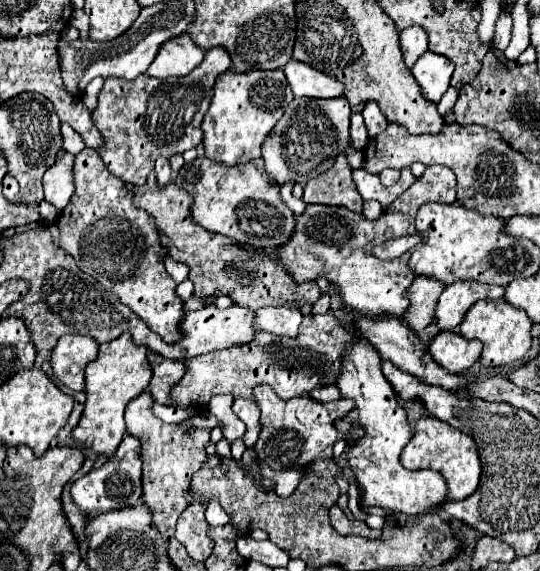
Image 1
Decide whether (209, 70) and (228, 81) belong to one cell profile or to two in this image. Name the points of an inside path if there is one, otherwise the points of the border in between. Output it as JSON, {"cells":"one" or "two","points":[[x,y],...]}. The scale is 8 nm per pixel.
{"cells":"two","points":[[202,143],[204,136],[202,129],[203,118],[211,105],[217,78],[223,72],[232,69]]}

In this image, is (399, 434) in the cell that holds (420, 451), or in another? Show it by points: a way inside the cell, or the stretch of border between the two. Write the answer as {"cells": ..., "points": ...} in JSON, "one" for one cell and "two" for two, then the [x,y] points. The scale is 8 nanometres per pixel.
{"cells":"two","points":[[412,435],[411,441],[405,446],[401,454],[401,464],[409,470],[431,469],[440,472],[447,481],[448,496],[446,501]]}

